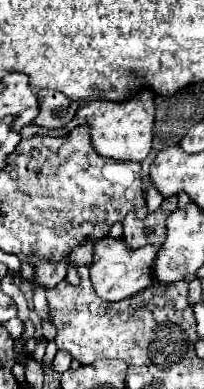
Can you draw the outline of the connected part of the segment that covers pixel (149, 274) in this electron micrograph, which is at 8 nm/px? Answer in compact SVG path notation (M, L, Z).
M103 236L103 240L99 240L95 244L95 256L93 256L93 264L91 264L91 282L95 292L109 302L119 302L125 298L135 296L137 292L153 286L155 280L155 270L153 270L153 260L159 252L161 244L147 244L143 248L127 248L127 244L123 244L123 238L113 238L113 236Z

